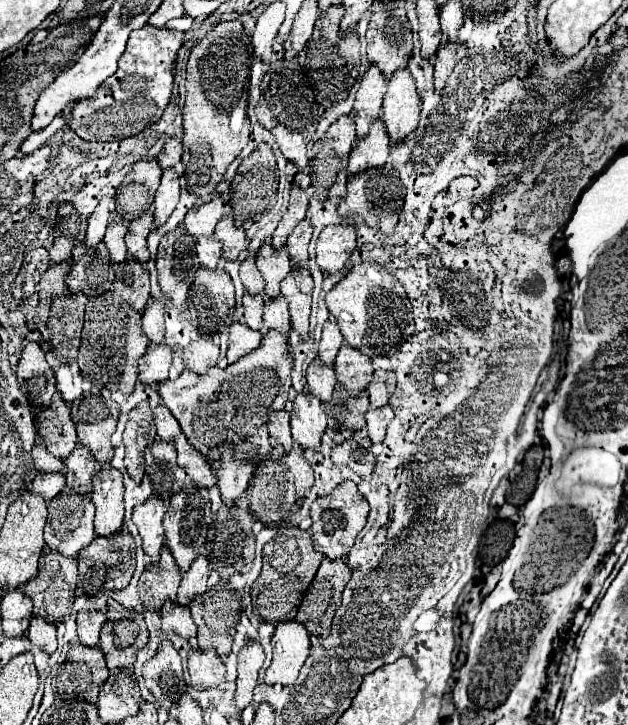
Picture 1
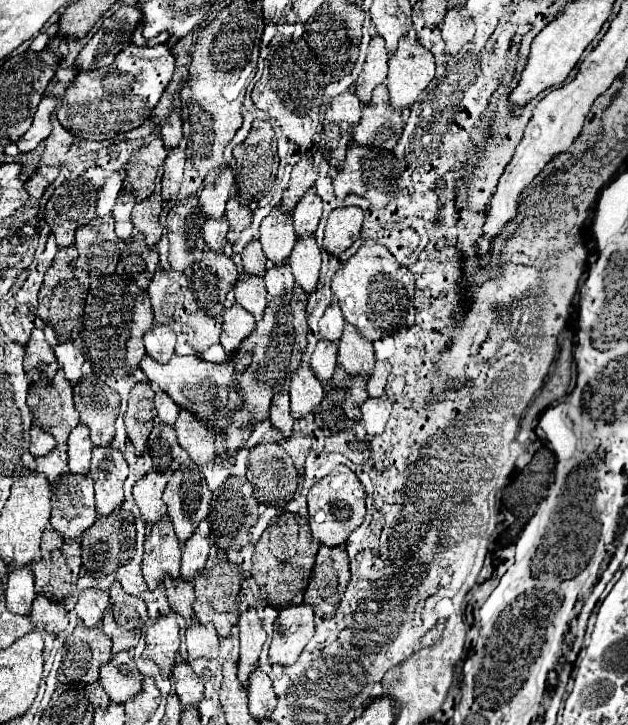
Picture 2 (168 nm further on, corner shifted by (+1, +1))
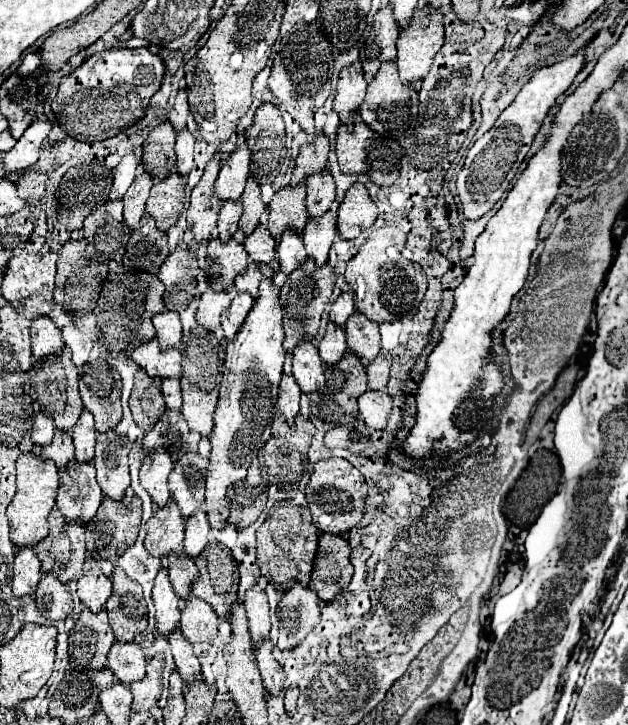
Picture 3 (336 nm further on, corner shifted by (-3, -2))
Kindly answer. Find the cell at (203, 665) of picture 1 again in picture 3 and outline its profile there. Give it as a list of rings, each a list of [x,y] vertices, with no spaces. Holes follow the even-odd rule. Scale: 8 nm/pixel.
[[[195,596],[181,604],[181,634],[189,642],[209,642],[217,636],[217,614]]]

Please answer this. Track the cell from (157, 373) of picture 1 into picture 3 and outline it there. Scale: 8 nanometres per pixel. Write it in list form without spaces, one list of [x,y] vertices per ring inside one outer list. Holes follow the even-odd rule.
[[[161,312],[153,316],[153,326],[155,326],[155,338],[161,344],[161,350],[169,350],[181,344],[181,322],[177,312]]]

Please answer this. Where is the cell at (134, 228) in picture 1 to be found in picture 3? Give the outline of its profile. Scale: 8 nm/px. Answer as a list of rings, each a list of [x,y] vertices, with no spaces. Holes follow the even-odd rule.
[[[169,174],[165,182],[153,186],[145,212],[153,216],[161,232],[167,232],[169,226],[177,222],[177,216],[183,210],[183,190],[185,186],[179,174]]]

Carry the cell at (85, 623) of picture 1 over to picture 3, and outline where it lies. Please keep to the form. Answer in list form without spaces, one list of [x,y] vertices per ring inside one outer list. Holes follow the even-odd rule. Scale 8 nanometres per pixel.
[[[97,566],[77,582],[77,596],[91,612],[105,610],[105,602],[111,598],[111,594],[111,578],[107,578]]]

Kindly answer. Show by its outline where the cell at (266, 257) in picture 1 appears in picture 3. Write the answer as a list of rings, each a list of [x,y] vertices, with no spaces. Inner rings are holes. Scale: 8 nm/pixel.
[[[305,186],[283,188],[273,196],[267,208],[267,228],[275,240],[285,230],[303,230],[307,222],[305,214]]]

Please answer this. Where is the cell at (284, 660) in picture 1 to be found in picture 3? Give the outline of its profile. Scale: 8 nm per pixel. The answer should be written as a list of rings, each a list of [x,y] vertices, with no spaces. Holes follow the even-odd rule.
[[[295,584],[279,602],[279,650],[293,650],[319,624],[319,598],[309,588]]]

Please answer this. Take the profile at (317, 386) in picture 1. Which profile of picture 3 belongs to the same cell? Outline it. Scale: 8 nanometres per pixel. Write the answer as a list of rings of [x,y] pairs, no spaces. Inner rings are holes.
[[[329,322],[327,328],[325,328],[325,336],[323,336],[321,342],[319,342],[319,356],[321,356],[323,364],[325,364],[325,366],[337,364],[337,362],[343,358],[345,352],[347,352],[345,328]]]

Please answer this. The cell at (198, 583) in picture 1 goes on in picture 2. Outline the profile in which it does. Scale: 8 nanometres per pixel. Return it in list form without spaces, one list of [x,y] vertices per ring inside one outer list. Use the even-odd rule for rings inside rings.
[[[195,531],[187,543],[181,545],[183,557],[181,557],[181,577],[193,581],[195,573],[205,567],[209,553],[209,539]]]

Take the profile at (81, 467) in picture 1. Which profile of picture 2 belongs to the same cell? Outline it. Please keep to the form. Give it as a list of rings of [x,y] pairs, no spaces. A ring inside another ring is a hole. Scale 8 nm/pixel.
[[[77,425],[71,435],[69,435],[69,469],[71,473],[81,473],[81,475],[89,475],[91,443],[89,429],[85,425]]]

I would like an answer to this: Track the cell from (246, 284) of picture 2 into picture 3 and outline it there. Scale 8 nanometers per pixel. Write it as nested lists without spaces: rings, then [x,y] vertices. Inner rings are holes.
[[[249,264],[245,274],[235,278],[235,288],[239,292],[249,292],[253,298],[257,298],[261,278],[269,278],[269,276],[273,276],[273,268],[271,266],[267,266],[267,264],[261,264],[261,266]]]

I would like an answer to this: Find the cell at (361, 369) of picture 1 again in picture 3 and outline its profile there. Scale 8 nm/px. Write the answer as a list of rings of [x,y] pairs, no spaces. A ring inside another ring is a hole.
[[[353,312],[345,324],[347,346],[353,354],[357,354],[365,362],[373,362],[379,354],[379,326],[367,320],[363,314]]]

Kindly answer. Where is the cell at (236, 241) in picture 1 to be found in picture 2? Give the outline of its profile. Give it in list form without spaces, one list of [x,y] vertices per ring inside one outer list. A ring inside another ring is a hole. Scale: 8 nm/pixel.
[[[233,195],[233,197],[229,199],[225,217],[227,217],[227,221],[229,221],[227,241],[231,241],[231,243],[235,243],[237,237],[239,237],[239,233],[241,233],[243,229],[247,229],[247,227],[251,225],[251,221],[253,221],[253,215],[251,215],[249,207],[247,207],[247,205],[241,205],[239,199],[237,199],[237,195]]]

